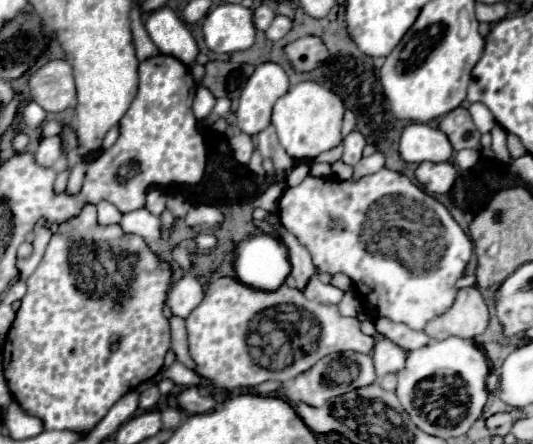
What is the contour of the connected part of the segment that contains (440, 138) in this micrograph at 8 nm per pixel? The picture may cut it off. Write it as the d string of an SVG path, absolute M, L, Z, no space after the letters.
M408 124L400 136L400 156L406 162L444 162L452 156L452 146L448 136L436 126L428 124Z

